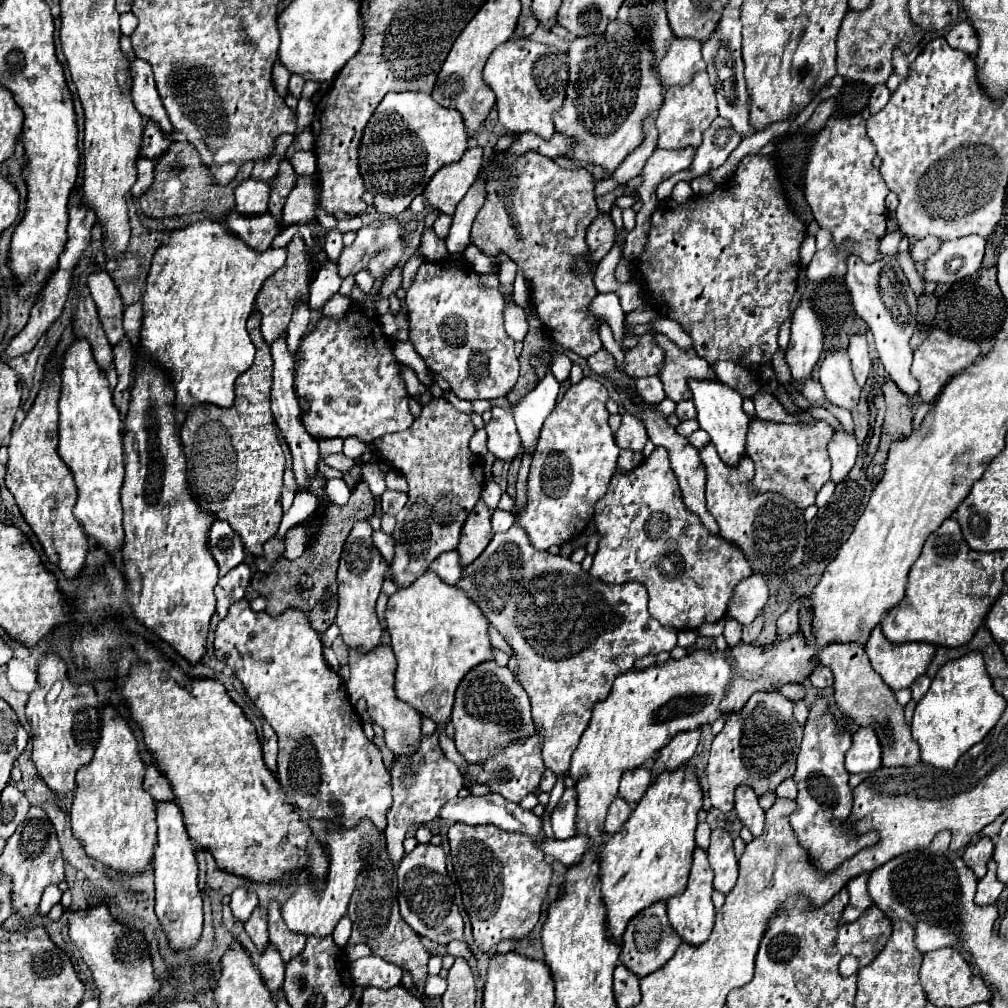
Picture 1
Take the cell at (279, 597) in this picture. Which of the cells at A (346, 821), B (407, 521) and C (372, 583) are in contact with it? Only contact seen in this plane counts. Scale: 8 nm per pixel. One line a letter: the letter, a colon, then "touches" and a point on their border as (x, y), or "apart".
A: touches (299, 611)
B: apart
C: touches (338, 565)

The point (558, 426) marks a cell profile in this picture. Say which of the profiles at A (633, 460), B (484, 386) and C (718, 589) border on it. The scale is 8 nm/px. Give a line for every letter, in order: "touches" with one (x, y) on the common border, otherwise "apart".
A: touches (617, 460)
B: apart
C: touches (604, 494)

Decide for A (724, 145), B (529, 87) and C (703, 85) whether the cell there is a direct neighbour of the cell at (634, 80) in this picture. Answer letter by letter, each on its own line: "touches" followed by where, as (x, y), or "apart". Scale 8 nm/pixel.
A: apart
B: touches (564, 95)
C: touches (662, 103)

